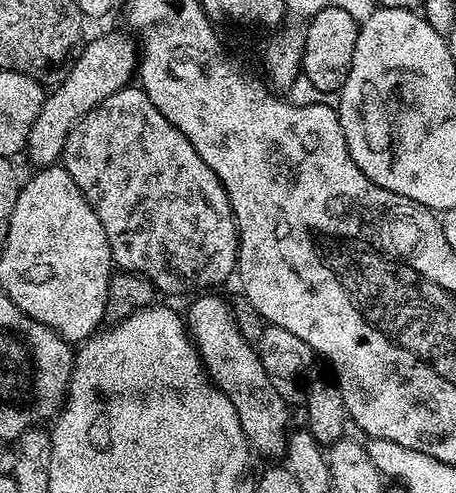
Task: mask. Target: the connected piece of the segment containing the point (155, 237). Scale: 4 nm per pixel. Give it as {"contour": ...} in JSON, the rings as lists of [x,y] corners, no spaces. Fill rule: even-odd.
{"contour":[[[139,86],[120,88],[115,94],[111,94],[103,102],[99,102],[99,106],[95,106],[95,110],[88,112],[75,125],[65,143],[63,166],[71,174],[75,186],[79,186],[79,190],[95,210],[95,214],[107,234],[113,263],[120,271],[136,274],[149,280],[156,291],[167,294],[187,294],[189,292],[195,294],[204,290],[213,290],[216,289],[213,288],[216,284],[223,283],[228,276],[232,277],[236,273],[237,249],[239,247],[237,220],[233,217],[233,207],[229,201],[229,195],[225,193],[225,187],[221,185],[219,178],[211,170],[211,166],[207,166],[207,162],[203,162],[203,158],[199,158],[195,146],[191,146],[188,138],[179,130],[175,130],[175,126],[171,126],[171,122],[167,122],[167,118],[163,118],[163,114],[159,114],[159,110],[155,110],[151,98],[147,98],[147,94]]]}

